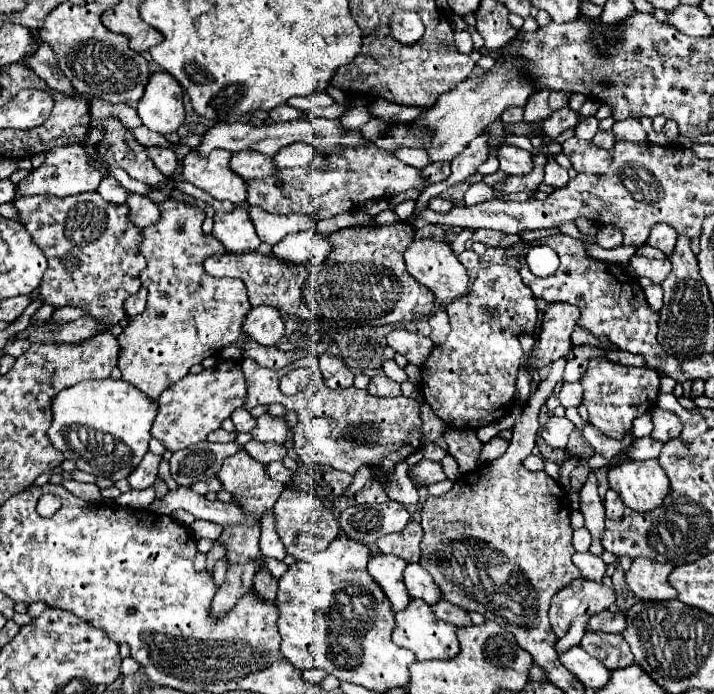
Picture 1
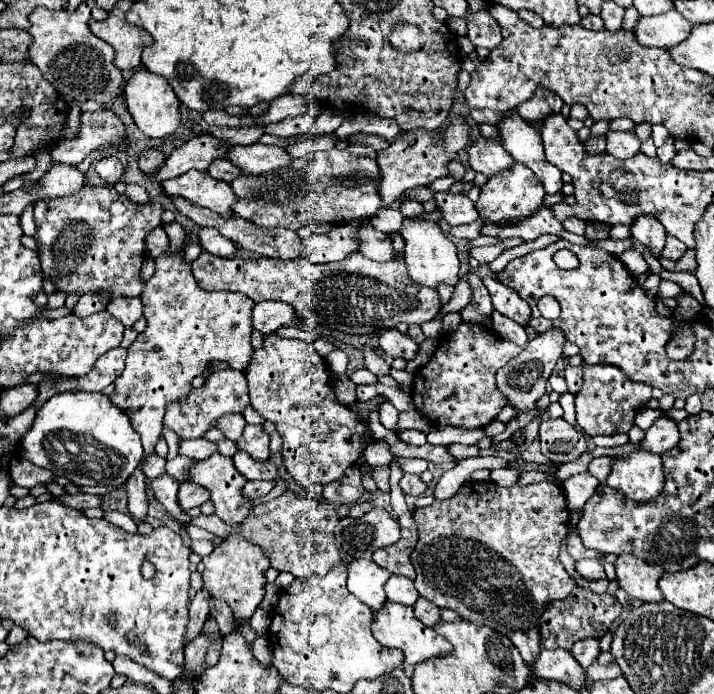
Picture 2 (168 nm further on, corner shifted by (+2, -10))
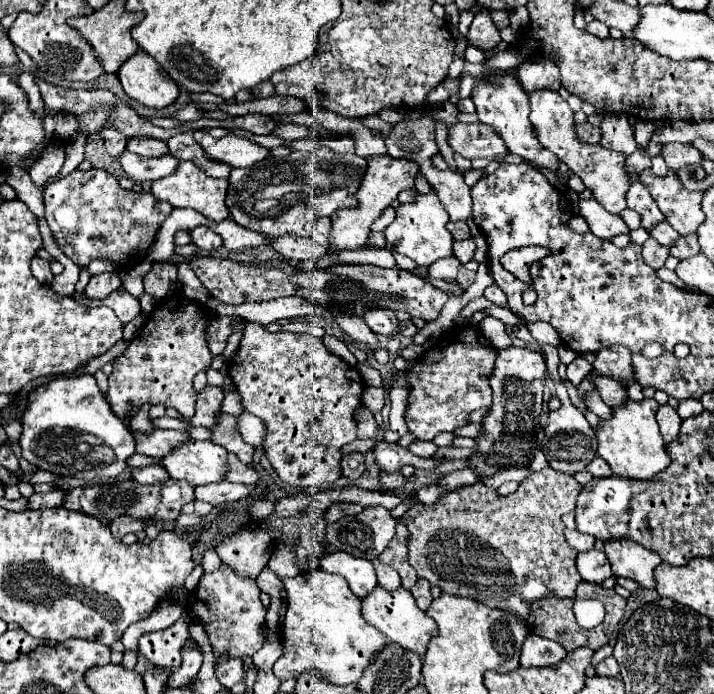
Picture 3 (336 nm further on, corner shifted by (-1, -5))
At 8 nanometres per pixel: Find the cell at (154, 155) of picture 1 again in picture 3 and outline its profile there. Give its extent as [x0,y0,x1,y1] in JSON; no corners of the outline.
[126,134,168,158]

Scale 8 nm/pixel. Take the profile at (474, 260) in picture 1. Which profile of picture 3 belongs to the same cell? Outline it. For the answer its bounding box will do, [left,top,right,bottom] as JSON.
[484,284,508,308]

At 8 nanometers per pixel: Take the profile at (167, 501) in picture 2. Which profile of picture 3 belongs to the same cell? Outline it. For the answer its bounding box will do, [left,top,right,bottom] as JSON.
[132,464,170,484]

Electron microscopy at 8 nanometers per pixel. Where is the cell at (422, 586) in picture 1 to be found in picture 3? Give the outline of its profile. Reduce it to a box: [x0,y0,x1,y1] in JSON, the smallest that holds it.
[372,558,400,590]

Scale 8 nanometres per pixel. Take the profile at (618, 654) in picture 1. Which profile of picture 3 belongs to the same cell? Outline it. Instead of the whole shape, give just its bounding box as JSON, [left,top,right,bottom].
[596,656,620,676]

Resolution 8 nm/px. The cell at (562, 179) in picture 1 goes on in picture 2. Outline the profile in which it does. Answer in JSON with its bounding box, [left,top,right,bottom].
[497,113,563,193]

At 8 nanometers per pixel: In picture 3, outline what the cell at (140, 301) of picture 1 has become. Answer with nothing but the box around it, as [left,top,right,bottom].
[102,288,140,324]

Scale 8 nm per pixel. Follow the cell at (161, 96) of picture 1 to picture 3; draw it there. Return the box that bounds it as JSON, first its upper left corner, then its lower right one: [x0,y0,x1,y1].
[118,50,178,108]

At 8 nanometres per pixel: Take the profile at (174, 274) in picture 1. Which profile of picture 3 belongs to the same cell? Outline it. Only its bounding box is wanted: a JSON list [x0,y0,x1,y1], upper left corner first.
[108,294,212,418]

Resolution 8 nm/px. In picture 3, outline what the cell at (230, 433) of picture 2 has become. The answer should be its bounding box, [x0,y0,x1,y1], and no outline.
[182,384,224,427]

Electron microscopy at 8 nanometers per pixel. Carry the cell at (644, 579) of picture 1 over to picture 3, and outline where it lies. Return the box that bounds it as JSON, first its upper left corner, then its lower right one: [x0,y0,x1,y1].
[604,538,662,590]

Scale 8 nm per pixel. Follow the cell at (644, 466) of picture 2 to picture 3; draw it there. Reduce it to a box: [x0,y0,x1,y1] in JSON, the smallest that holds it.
[598,398,670,480]

